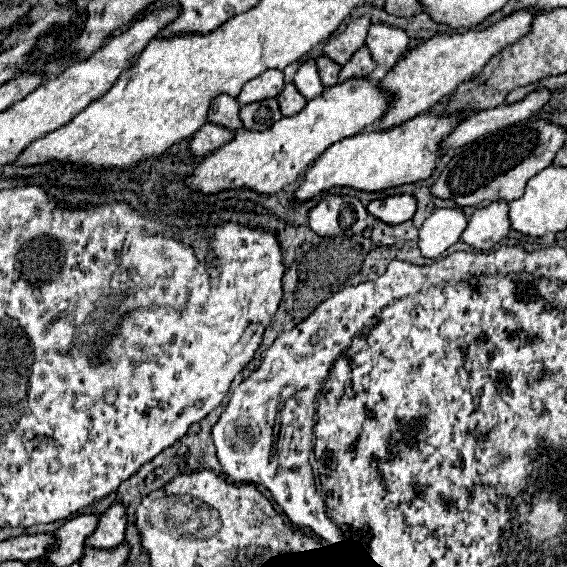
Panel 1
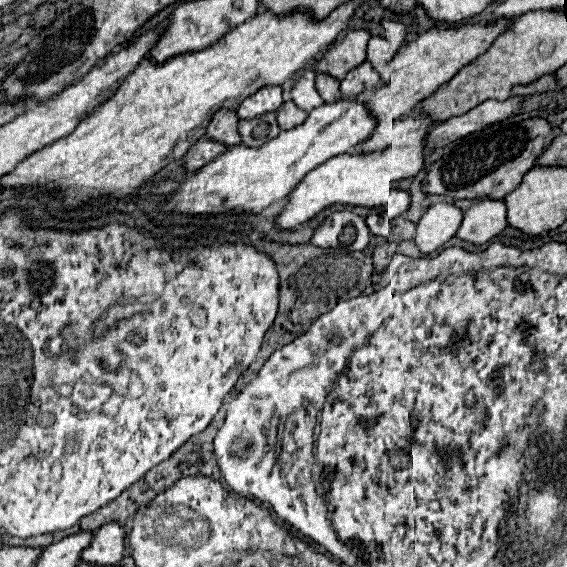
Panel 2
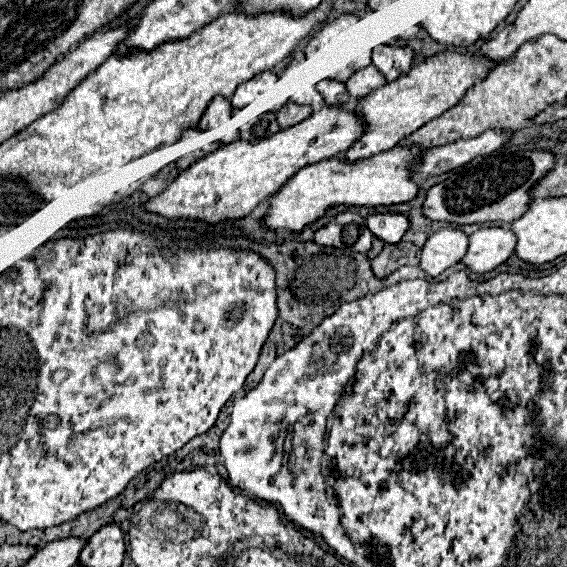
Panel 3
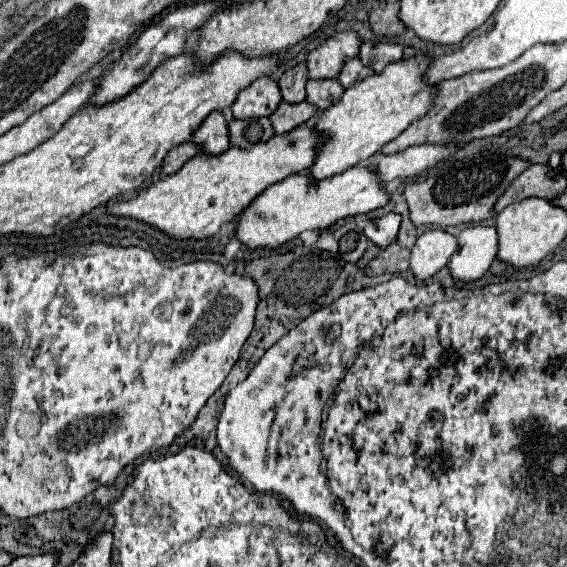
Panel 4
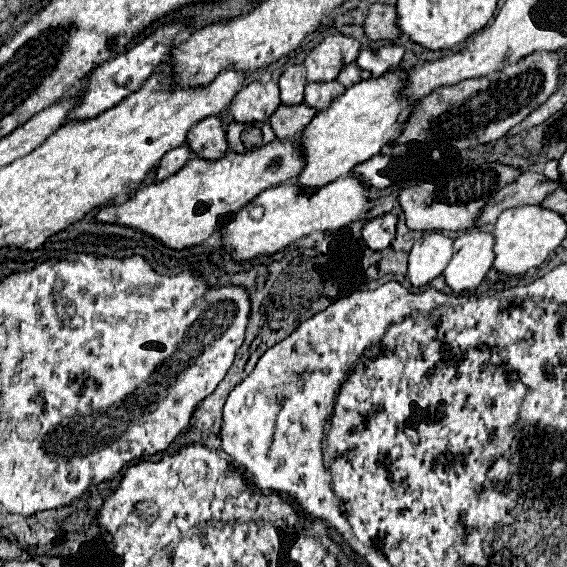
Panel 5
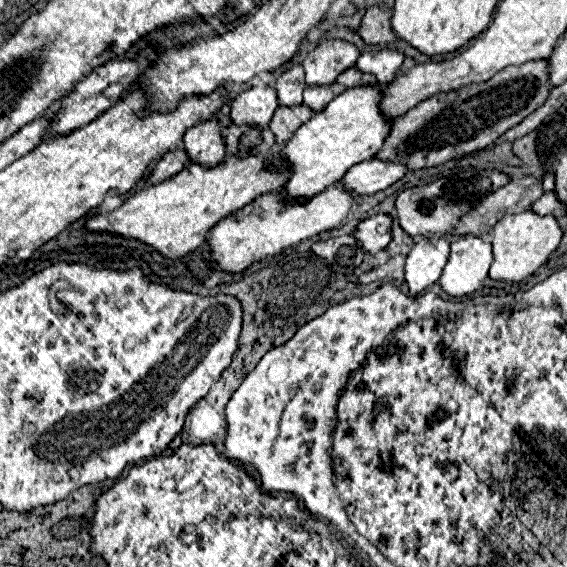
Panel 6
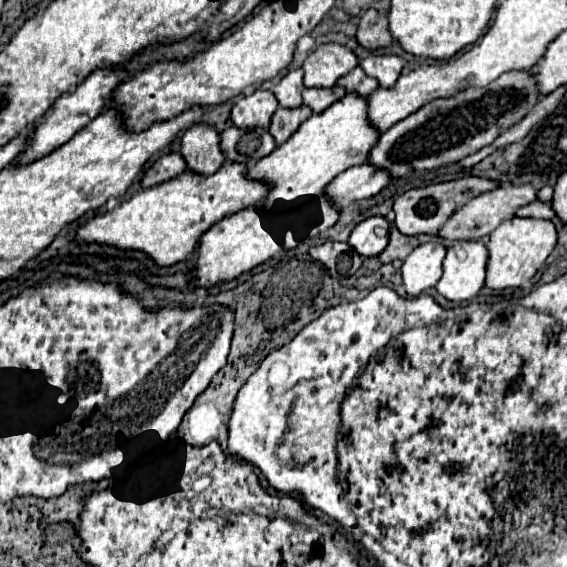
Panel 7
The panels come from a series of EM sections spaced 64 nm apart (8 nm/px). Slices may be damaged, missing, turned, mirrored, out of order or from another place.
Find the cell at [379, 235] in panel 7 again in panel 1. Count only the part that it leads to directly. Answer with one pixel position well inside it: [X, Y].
[399, 209]

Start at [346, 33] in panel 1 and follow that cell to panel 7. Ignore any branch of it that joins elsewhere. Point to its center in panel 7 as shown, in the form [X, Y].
[329, 62]

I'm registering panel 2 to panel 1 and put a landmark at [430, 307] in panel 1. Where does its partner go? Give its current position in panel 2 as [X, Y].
[429, 297]

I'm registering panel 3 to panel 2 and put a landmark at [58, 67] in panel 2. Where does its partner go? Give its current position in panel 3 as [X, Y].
[43, 37]

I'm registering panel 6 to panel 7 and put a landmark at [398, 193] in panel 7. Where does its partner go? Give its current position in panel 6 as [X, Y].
[398, 193]

